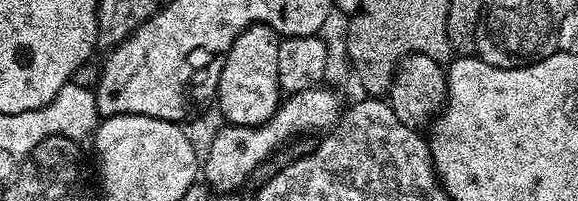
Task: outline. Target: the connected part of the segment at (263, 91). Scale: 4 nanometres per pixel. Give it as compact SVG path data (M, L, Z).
M251 26L233 40L227 57L223 60L217 91L217 103L219 102L219 110L223 113L224 123L232 126L260 126L268 122L279 109L281 91L277 76L277 48L280 41L280 35L271 26Z

